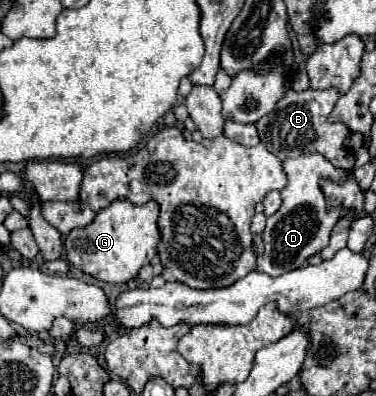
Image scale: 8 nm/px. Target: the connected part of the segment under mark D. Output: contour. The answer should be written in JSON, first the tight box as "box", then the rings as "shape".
{"box":[257,153,349,277],"shape":[[[319,153],[301,155],[297,159],[283,161],[283,169],[289,177],[287,185],[281,189],[281,207],[267,217],[265,229],[263,229],[263,255],[257,255],[257,269],[259,273],[267,273],[271,277],[279,277],[287,271],[299,269],[307,265],[307,259],[317,255],[321,249],[329,245],[329,235],[339,221],[339,215],[343,207],[327,207],[325,195],[321,191],[321,179],[329,179],[333,183],[343,183],[349,177],[347,169],[335,167],[331,161],[327,161]]]}

